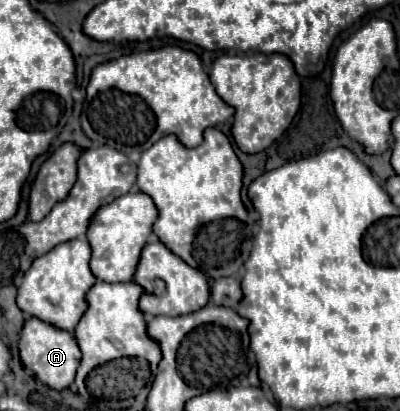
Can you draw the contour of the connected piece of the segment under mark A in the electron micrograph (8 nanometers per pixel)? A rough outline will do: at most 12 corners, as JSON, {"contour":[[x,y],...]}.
{"contour":[[26,319],[20,359],[38,381],[70,387],[82,353],[72,331]]}

